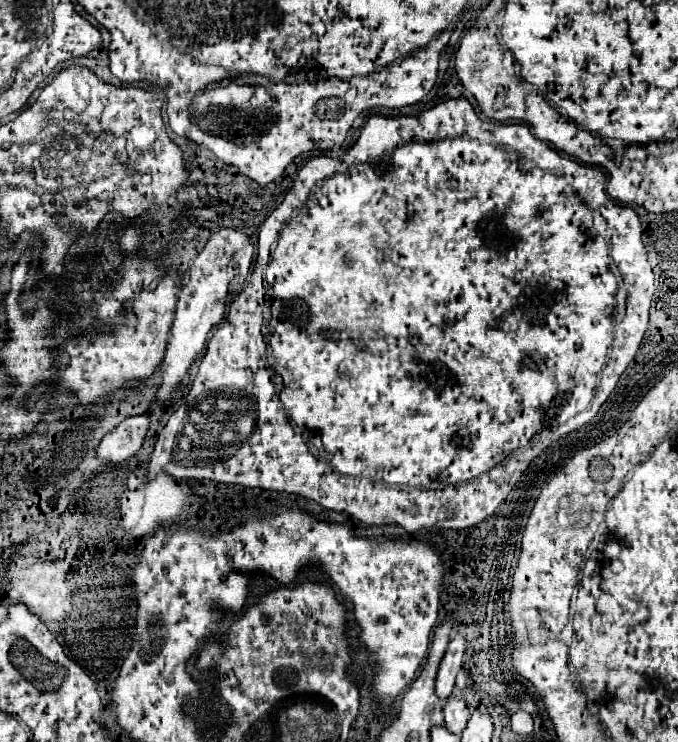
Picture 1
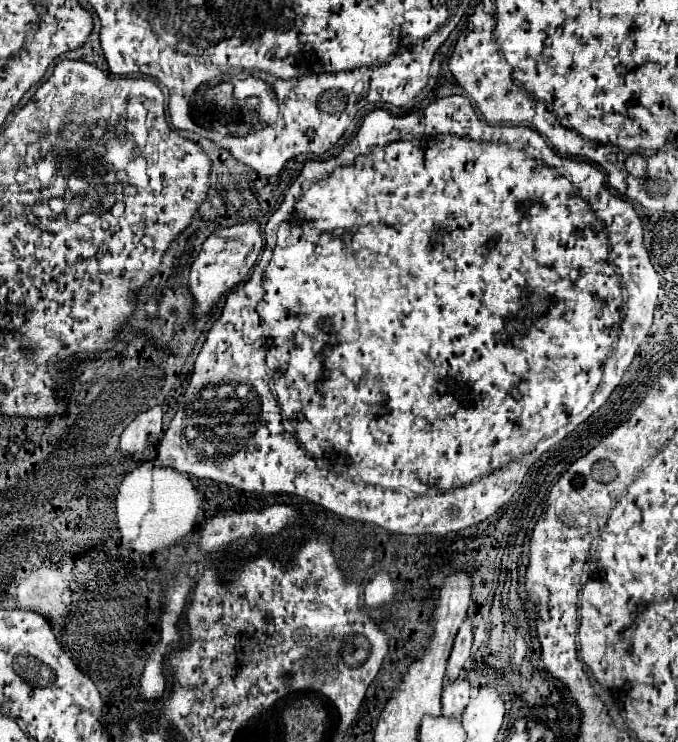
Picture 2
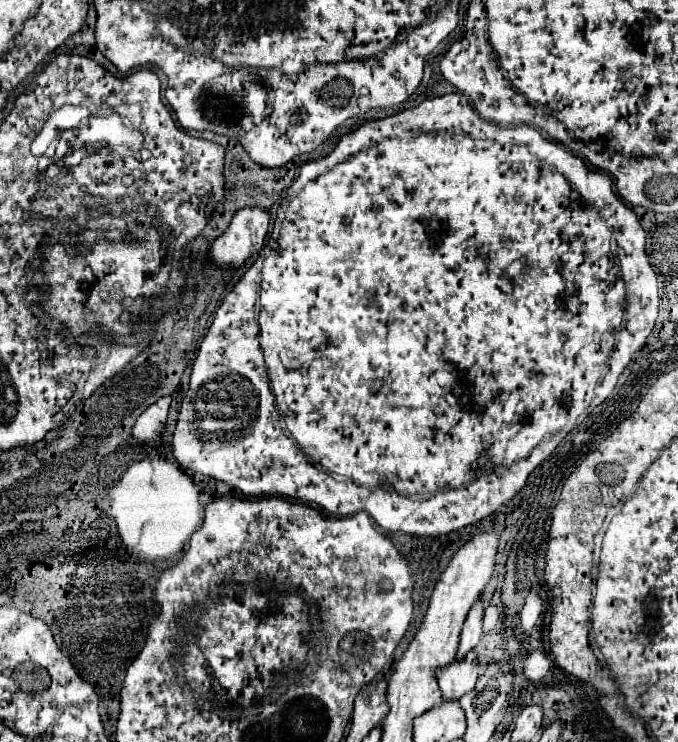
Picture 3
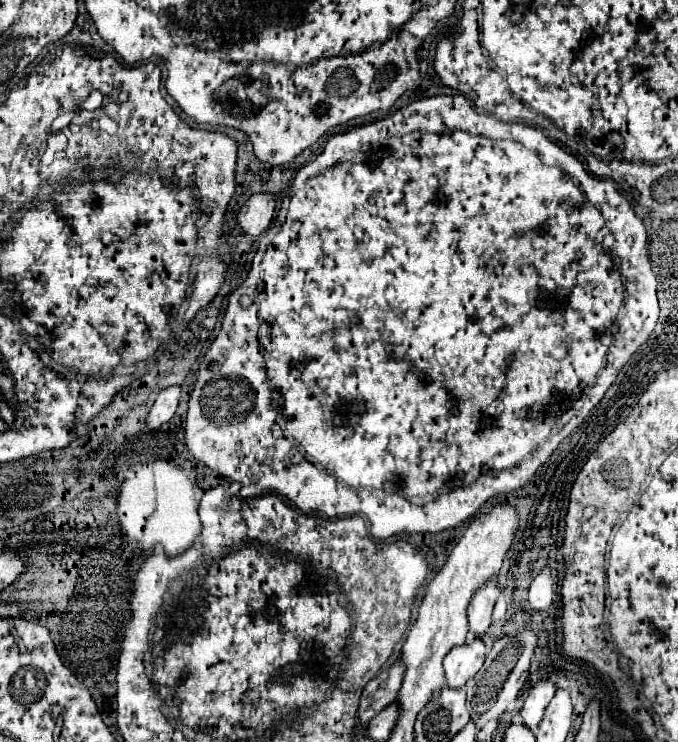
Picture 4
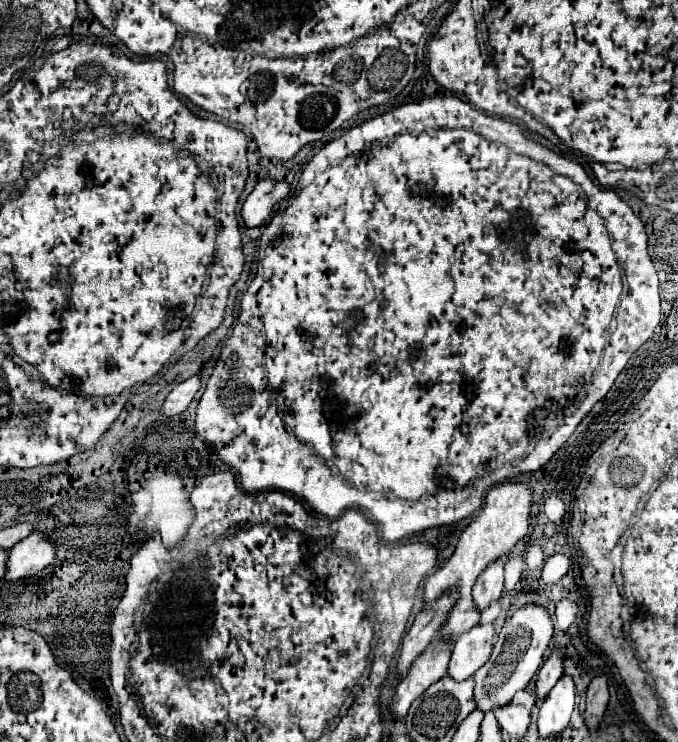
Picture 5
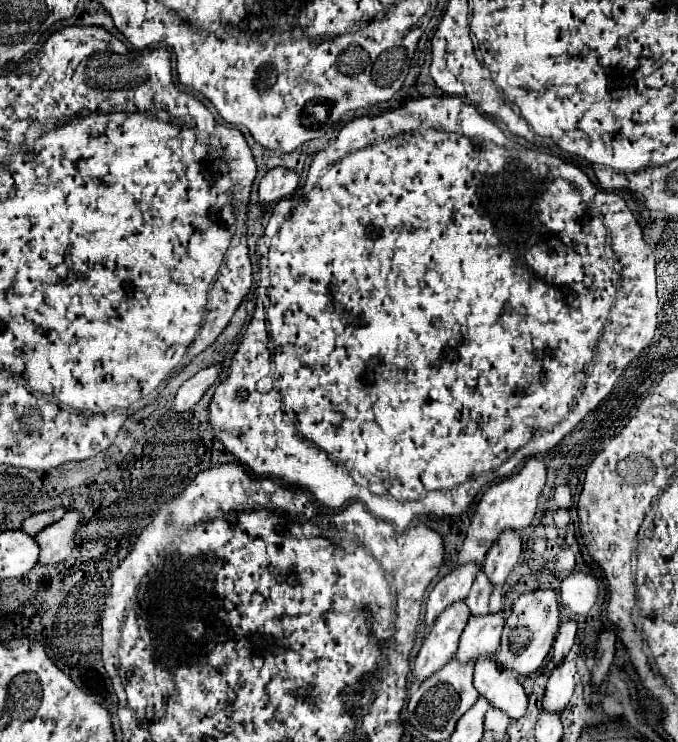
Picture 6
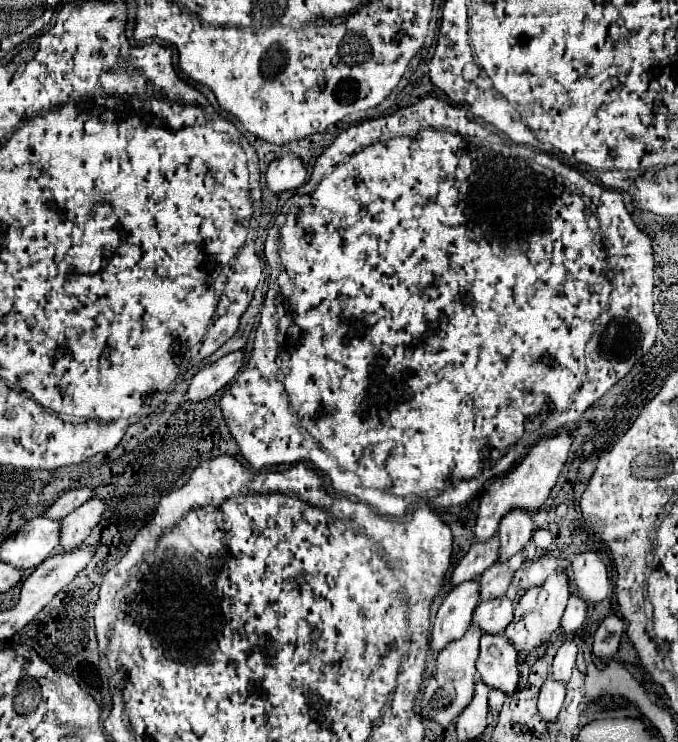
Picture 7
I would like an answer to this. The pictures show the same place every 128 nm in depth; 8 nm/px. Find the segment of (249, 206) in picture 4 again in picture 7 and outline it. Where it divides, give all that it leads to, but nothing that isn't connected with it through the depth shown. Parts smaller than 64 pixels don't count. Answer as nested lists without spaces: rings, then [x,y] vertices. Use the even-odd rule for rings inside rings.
[[[282,154],[274,158],[266,172],[266,182],[272,192],[284,192],[302,186],[306,180],[306,168],[298,154]]]

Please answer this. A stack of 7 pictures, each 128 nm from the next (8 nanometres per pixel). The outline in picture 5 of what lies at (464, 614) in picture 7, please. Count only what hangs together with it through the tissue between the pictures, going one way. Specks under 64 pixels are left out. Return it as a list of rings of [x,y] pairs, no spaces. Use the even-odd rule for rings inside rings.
[[[436,640],[430,644],[408,668],[406,676],[396,688],[396,696],[390,702],[390,712],[394,718],[404,718],[408,714],[410,704],[436,680],[446,676],[450,654],[454,642],[452,640]]]

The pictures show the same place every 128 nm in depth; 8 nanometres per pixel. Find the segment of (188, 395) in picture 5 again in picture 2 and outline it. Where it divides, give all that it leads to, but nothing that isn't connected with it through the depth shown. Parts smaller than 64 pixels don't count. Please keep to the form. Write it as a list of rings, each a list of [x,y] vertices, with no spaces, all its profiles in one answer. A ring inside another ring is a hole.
[[[154,406],[144,414],[136,416],[136,420],[122,432],[120,450],[124,454],[142,452],[150,442],[156,444],[162,436],[162,408]]]

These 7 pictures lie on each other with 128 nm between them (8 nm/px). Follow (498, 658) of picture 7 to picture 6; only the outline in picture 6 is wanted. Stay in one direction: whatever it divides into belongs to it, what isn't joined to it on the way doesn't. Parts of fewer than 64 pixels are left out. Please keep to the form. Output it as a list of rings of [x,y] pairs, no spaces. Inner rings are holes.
[[[482,656],[476,660],[474,670],[476,690],[496,708],[510,718],[520,718],[526,712],[526,694],[522,682],[508,668],[500,668],[496,656]]]

